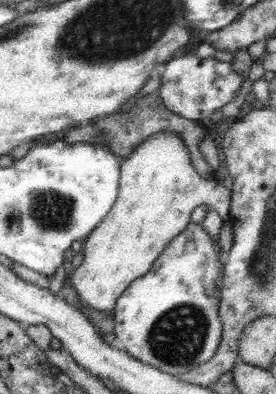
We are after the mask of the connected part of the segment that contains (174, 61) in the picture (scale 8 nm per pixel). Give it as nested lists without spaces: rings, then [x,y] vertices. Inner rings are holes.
[[[185,54],[171,58],[163,64],[161,86],[157,94],[163,100],[164,107],[175,115],[206,124],[215,109],[221,109],[229,100],[237,96],[243,77],[233,71],[231,63],[211,58],[197,58],[195,55]]]

